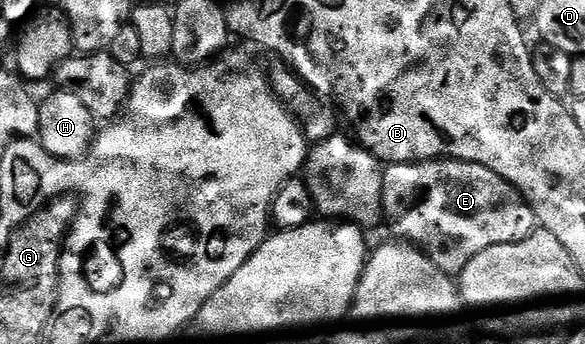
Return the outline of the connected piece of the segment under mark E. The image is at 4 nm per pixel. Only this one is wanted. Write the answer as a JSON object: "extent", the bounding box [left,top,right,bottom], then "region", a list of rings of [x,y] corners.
{"extent":[383,159,539,277],"region":[[[423,159],[415,163],[391,163],[384,168],[385,177],[383,183],[383,201],[385,205],[385,219],[387,223],[393,226],[393,231],[398,240],[412,243],[421,248],[425,254],[431,256],[439,265],[439,269],[443,269],[446,275],[450,277],[460,276],[463,269],[467,269],[467,265],[471,265],[471,261],[475,261],[475,257],[479,257],[479,253],[483,253],[483,249],[491,249],[499,245],[507,245],[515,241],[523,241],[532,231],[538,230],[539,224],[535,213],[531,209],[531,205],[523,198],[517,189],[509,184],[506,179],[499,177],[499,173],[495,173],[491,169],[487,169],[478,163],[471,161],[463,161],[462,159]]]}

